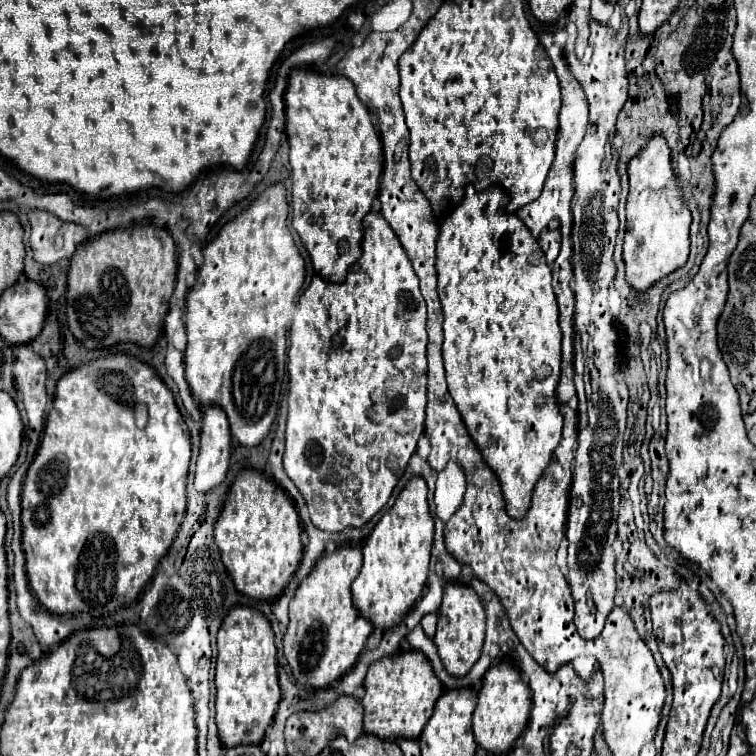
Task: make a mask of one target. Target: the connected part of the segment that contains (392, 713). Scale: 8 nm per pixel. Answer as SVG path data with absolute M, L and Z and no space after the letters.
M398 652L376 660L364 680L364 732L380 738L418 738L432 716L442 686L422 652Z

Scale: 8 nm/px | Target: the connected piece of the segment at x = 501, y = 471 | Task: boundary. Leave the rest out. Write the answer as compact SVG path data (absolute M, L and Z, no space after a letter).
M468 186L464 200L440 226L436 270L438 296L444 312L444 368L448 392L486 466L494 470L502 486L506 514L522 518L526 508L530 508L534 486L550 464L562 436L560 400L556 398L562 330L546 256L524 222L516 218L516 214L506 214L506 202L508 198L498 186L480 194L474 186Z

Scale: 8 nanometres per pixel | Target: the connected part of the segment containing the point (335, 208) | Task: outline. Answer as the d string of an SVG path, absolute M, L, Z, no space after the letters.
M294 68L286 90L286 134L290 144L292 166L292 210L294 228L308 250L314 270L328 282L344 282L348 266L360 256L362 218L372 210L372 200L378 196L382 174L380 136L372 124L370 110L362 104L356 88L344 76L322 76L307 68Z

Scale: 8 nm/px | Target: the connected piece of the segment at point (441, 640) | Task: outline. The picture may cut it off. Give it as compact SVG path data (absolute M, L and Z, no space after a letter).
M446 584L444 600L438 612L438 628L434 634L434 644L438 648L442 664L446 664L446 672L458 676L466 676L470 668L482 654L484 646L484 630L486 630L486 614L476 596L476 592L466 584Z

